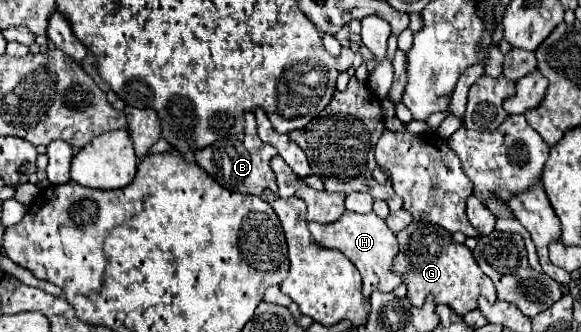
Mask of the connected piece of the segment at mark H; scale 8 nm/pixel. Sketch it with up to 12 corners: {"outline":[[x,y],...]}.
{"outline":[[377,214],[311,222],[317,244],[343,252],[363,294],[393,292],[397,238]]}

